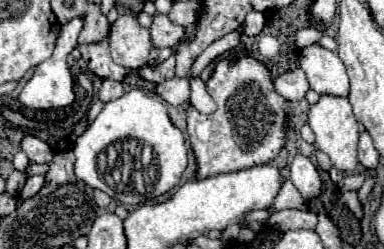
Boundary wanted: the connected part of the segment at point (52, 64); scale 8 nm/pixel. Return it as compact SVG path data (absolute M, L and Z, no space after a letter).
M77 16L73 20L69 20L67 24L61 26L61 32L59 32L59 38L57 38L57 46L55 46L55 52L49 60L41 62L31 80L23 86L21 94L19 94L19 102L27 108L33 108L33 110L51 110L51 108L67 108L75 102L75 82L73 82L73 76L71 76L71 70L67 66L67 56L71 54L71 50L77 46L77 36L81 32L85 24L85 18L83 16Z

